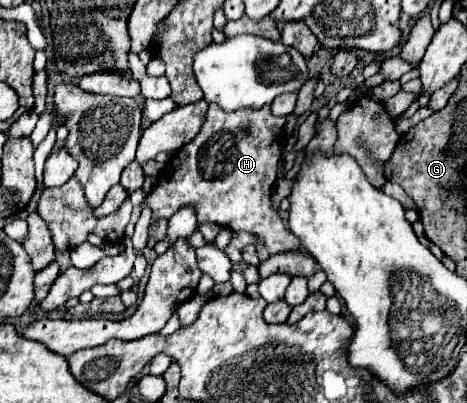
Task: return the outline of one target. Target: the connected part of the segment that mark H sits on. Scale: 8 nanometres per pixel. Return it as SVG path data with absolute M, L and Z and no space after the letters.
M208 107L196 139L168 161L166 169L160 173L156 189L146 197L146 203L152 209L152 219L168 219L178 209L194 205L198 225L216 223L232 231L248 231L256 235L260 239L260 261L266 261L280 251L300 249L298 237L292 235L272 207L272 187L282 157L282 125L284 117L274 117L270 107L232 113L220 111L220 107Z

